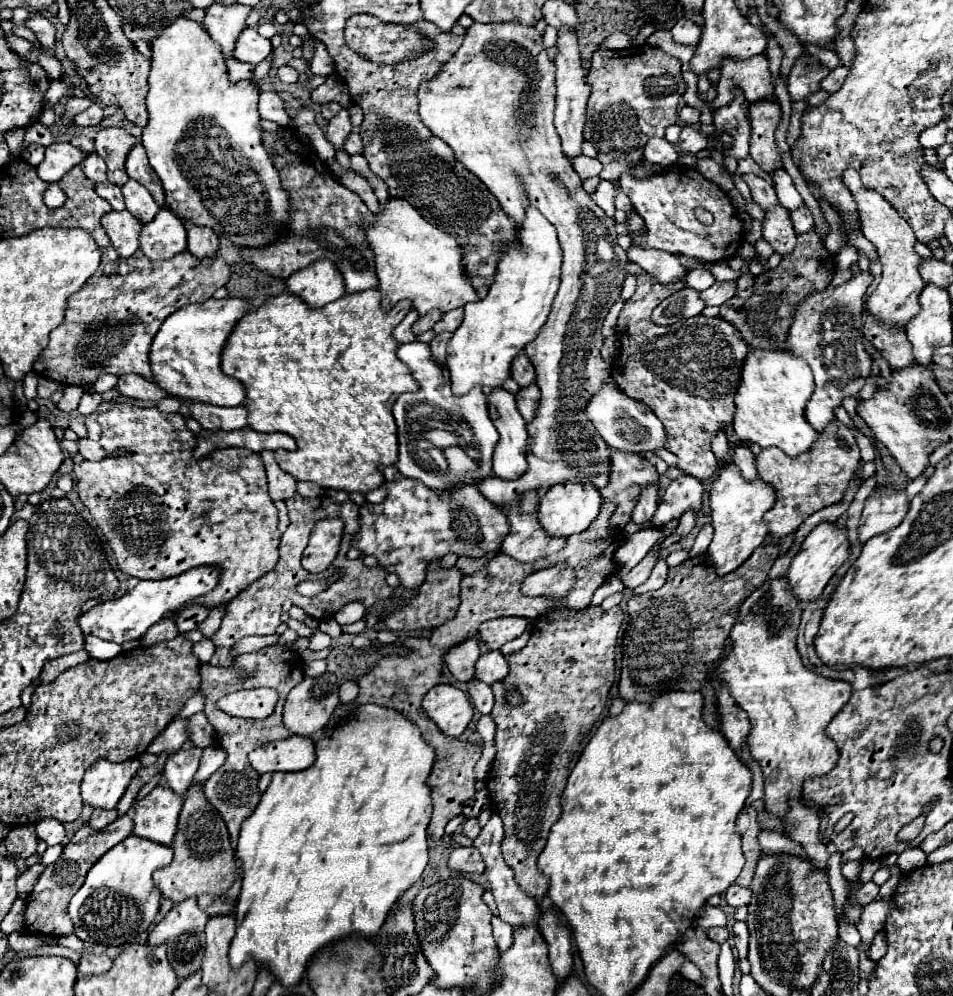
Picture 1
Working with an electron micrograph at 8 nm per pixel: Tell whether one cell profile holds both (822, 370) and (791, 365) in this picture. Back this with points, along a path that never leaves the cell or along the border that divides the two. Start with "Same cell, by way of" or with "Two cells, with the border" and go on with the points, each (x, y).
Two cells, with the border (785, 349), (803, 358), (804, 362), (807, 362), (811, 368), (814, 377), (814, 391), (805, 405), (804, 414), (807, 421), (819, 432)

